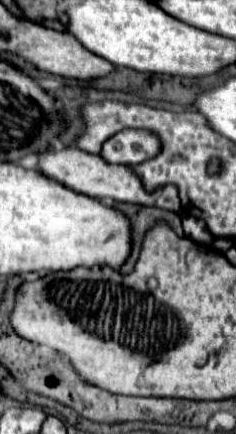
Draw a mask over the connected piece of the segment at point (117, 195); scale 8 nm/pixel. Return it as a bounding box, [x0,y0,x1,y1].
[39,147,181,213]

